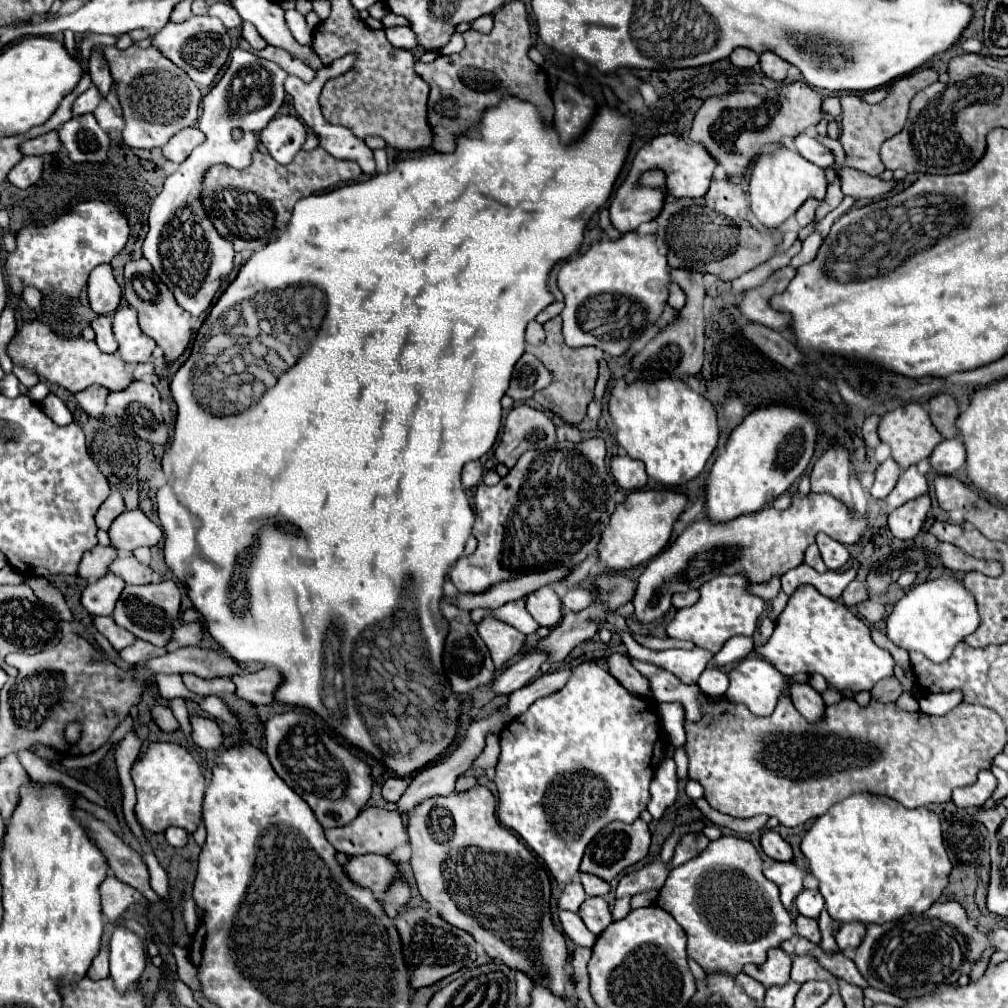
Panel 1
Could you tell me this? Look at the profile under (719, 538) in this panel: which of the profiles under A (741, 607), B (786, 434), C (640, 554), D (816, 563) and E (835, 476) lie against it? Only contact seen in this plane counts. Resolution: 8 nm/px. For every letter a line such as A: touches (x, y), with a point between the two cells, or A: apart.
A: touches (726, 574)
B: touches (735, 517)
C: touches (659, 552)
D: touches (805, 551)
E: touches (835, 498)

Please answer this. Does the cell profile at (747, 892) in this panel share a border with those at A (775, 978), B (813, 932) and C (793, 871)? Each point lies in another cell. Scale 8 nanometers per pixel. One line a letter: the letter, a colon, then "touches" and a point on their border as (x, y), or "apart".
A: touches (763, 963)
B: touches (795, 924)
C: touches (778, 889)

